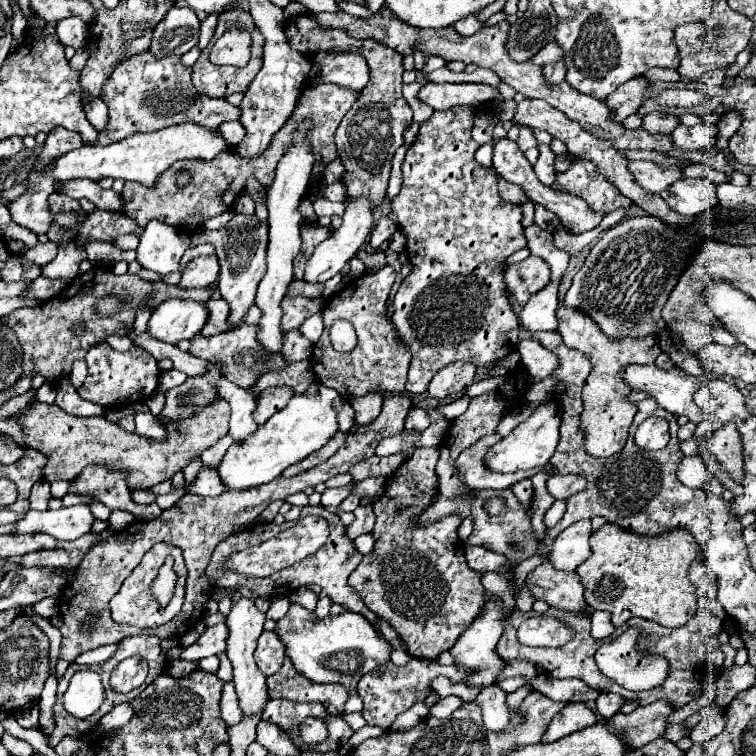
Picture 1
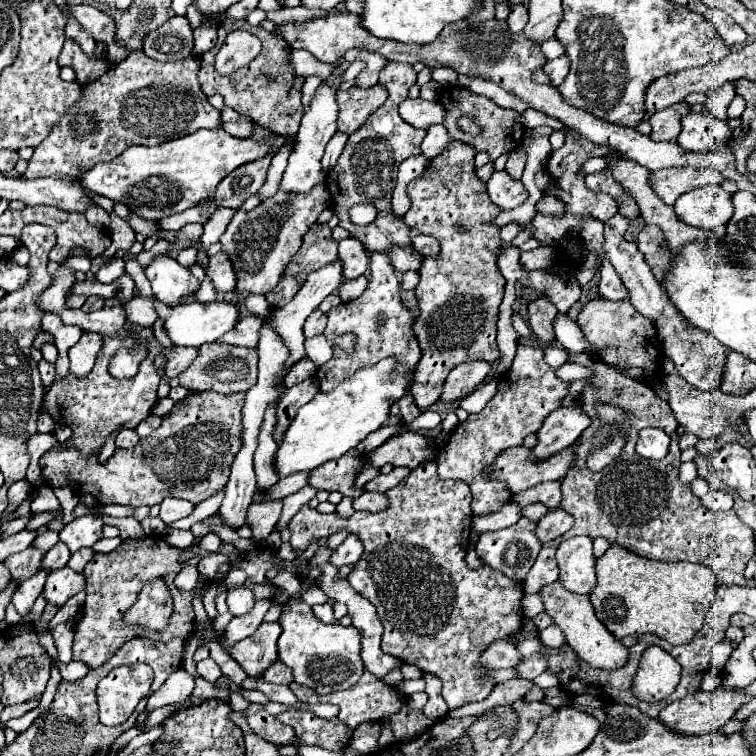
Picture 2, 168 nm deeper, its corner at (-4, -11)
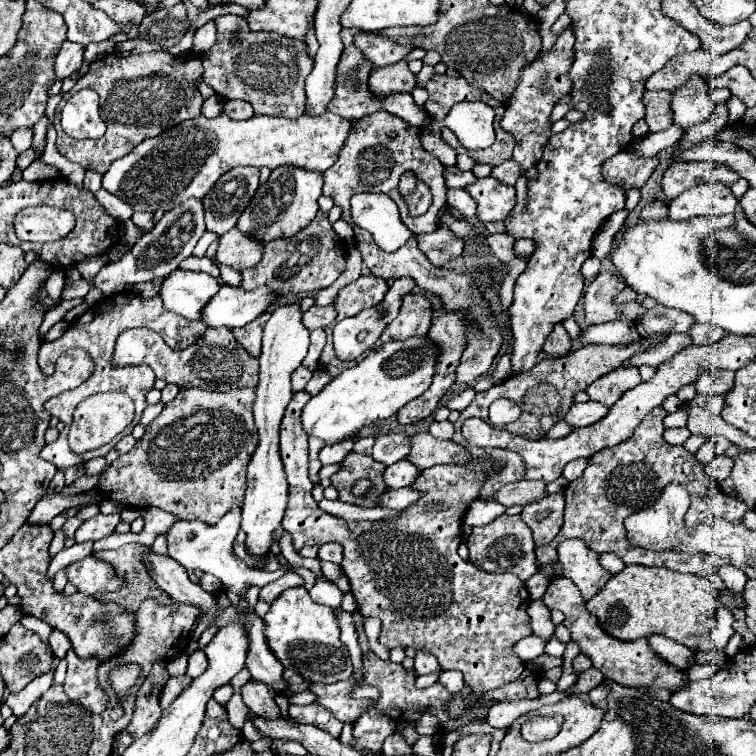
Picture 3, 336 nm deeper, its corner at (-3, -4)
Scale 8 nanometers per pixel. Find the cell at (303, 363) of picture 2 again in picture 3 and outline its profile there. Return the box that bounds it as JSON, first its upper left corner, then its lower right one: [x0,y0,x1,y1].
[291,366,313,392]

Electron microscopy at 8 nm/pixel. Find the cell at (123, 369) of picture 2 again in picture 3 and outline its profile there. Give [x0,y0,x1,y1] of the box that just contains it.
[113,328,259,392]

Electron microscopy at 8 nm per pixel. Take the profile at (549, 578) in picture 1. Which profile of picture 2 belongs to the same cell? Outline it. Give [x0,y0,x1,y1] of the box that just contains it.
[540,581,628,669]

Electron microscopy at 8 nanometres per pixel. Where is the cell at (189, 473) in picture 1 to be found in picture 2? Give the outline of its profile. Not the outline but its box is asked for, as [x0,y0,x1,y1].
[246,501,282,541]

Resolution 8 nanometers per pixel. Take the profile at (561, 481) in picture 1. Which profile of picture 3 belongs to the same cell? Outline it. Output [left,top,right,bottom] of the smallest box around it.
[487,480,545,506]

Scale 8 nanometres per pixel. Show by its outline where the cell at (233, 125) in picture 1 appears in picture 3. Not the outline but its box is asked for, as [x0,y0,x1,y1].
[225,100,253,120]

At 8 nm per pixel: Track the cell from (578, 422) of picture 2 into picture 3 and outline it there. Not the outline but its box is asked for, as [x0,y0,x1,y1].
[565,402,609,428]

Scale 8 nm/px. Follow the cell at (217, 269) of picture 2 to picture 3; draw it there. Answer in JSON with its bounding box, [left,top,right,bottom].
[215,228,263,270]

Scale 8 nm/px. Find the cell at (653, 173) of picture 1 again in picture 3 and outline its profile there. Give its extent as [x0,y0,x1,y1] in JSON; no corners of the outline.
[661,162,739,200]

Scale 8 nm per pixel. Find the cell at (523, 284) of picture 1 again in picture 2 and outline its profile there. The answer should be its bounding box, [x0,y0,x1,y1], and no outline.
[526,297,556,343]

